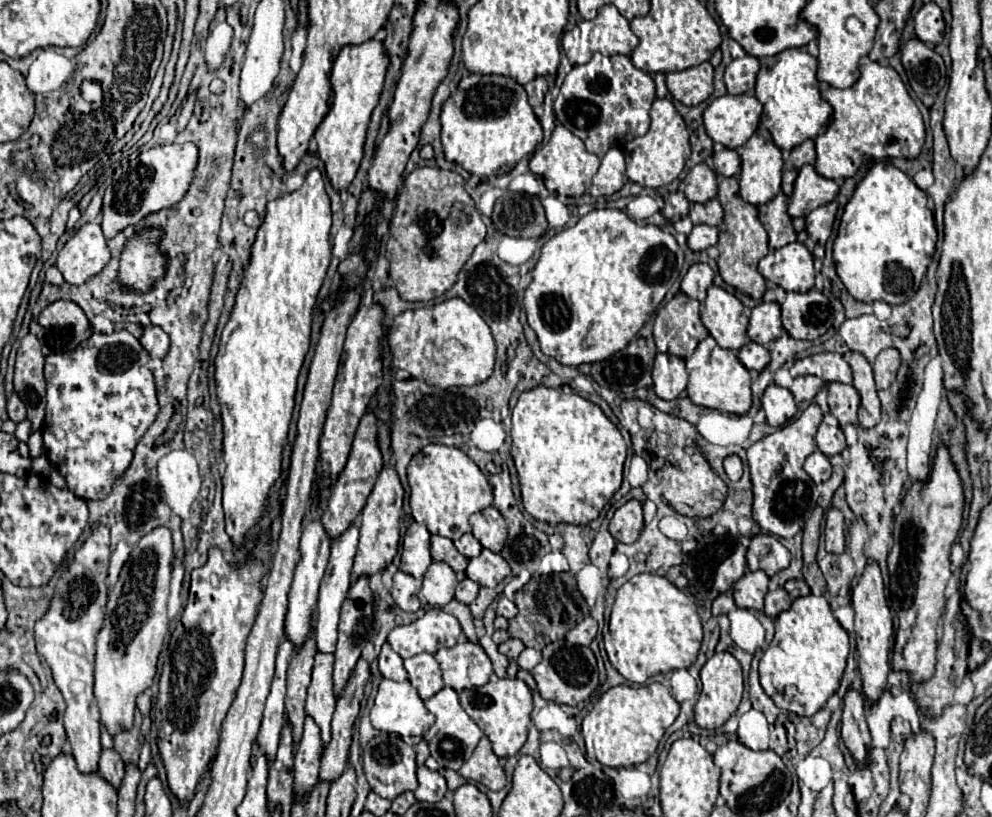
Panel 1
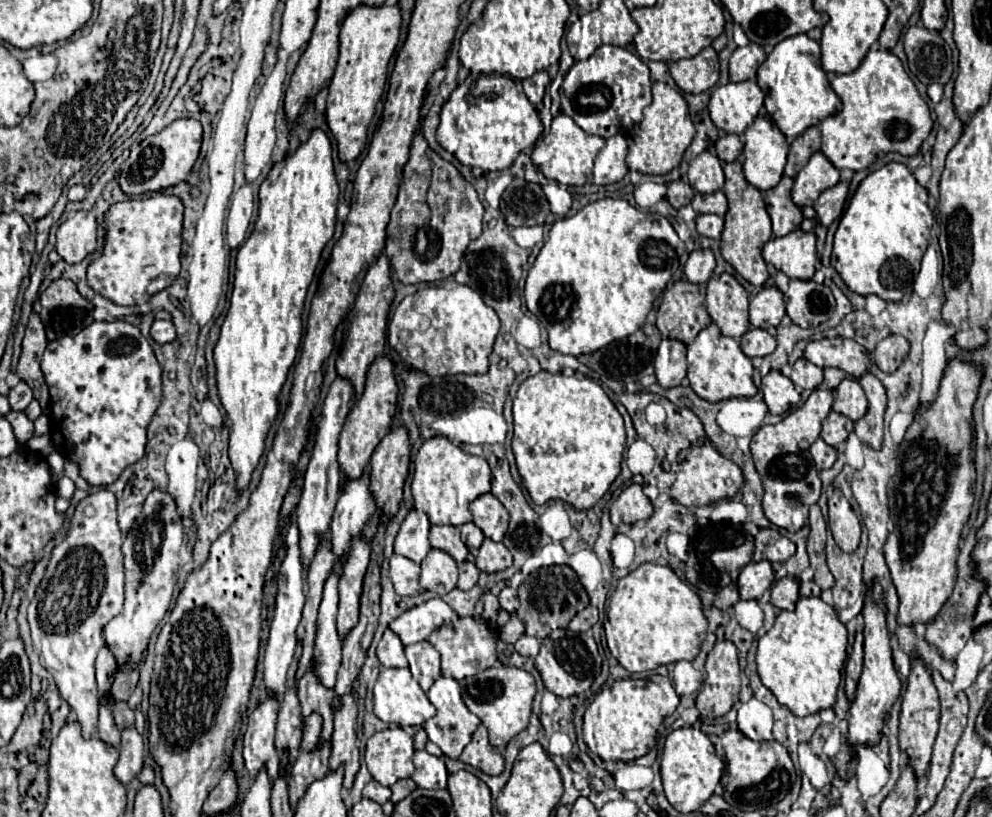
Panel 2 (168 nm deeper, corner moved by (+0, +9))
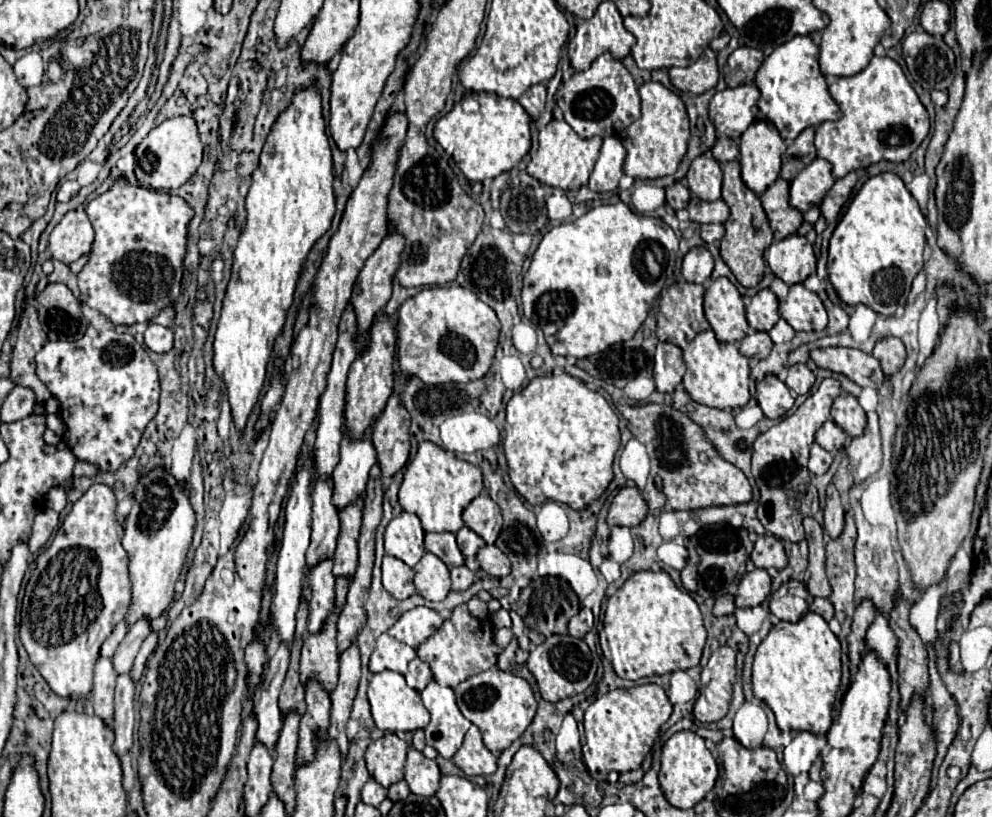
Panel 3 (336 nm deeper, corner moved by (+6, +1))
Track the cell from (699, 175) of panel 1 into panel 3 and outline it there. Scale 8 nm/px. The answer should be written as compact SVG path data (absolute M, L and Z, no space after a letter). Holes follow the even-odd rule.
M699 155L693 159L687 171L689 191L703 201L717 201L721 199L721 169L713 157Z

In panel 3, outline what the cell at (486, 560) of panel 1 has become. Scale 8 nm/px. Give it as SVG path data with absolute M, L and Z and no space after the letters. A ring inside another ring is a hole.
M485 545L477 553L477 561L481 569L493 577L505 577L511 571L509 559L503 555L503 551L495 545Z

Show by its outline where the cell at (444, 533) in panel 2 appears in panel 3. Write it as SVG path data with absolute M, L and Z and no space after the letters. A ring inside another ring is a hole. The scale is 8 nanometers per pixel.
M426 532L424 537L425 549L435 553L447 567L463 565L463 555L459 551L455 535L450 532Z

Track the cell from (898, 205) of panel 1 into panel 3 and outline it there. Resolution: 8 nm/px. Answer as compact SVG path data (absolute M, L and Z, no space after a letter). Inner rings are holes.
M881 173L871 177L859 193L853 197L849 209L841 217L839 225L829 241L829 261L827 271L829 279L839 295L839 299L847 305L867 305L875 313L895 315L899 307L905 305L907 295L911 291L913 277L923 267L923 249L925 249L925 227L927 219L919 209L919 203L909 193L905 183L895 173Z

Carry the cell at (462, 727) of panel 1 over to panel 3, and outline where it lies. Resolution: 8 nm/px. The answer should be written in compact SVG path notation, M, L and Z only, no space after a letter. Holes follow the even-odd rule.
M431 681L431 683L421 691L421 699L423 699L423 705L427 707L427 711L431 713L431 721L429 721L429 725L425 727L425 743L431 745L431 747L435 747L437 753L439 753L443 759L451 759L451 757L459 751L459 747L461 747L461 743L463 743L463 737L465 737L467 729L471 727L471 721L467 721L467 719L461 715L459 707L457 707L457 703L455 703L455 695L453 695L453 689L451 689L451 687L441 687L439 683Z

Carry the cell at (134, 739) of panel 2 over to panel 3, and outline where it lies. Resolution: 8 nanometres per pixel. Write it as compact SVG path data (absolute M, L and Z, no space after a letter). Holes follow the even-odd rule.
M119 675L115 687L115 745L113 751L117 757L123 757L133 747L133 699L135 699L135 685L131 683L129 675Z

